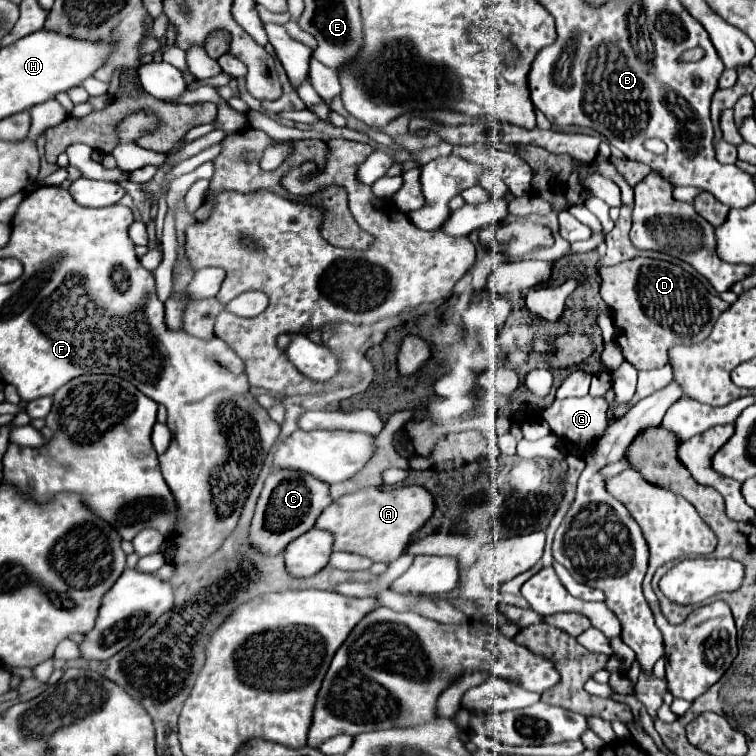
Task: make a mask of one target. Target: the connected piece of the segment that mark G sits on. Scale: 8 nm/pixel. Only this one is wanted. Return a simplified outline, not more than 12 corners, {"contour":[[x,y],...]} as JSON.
{"contour":[[588,394],[555,399],[540,418],[558,437],[590,443],[608,403]]}

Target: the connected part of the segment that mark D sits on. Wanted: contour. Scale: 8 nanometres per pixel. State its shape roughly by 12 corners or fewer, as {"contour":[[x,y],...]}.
{"contour":[[600,264],[614,341],[636,369],[710,335],[728,307],[682,265]]}

